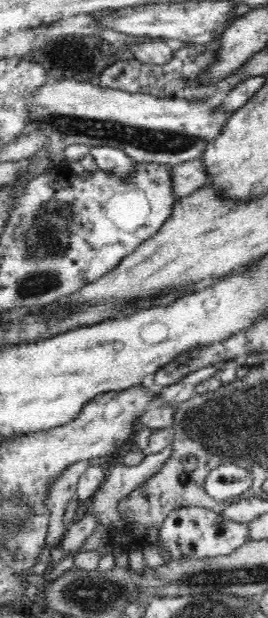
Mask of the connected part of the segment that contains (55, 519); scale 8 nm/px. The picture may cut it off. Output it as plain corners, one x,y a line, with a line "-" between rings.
87,461
85,463
72,463
65,471
59,473
59,477
51,483
49,491
47,491
47,499
45,503
50,510
50,522
47,532
47,547
57,547
65,535
67,526
63,523
63,514
69,501
76,495
78,481
81,475
91,467
95,461

